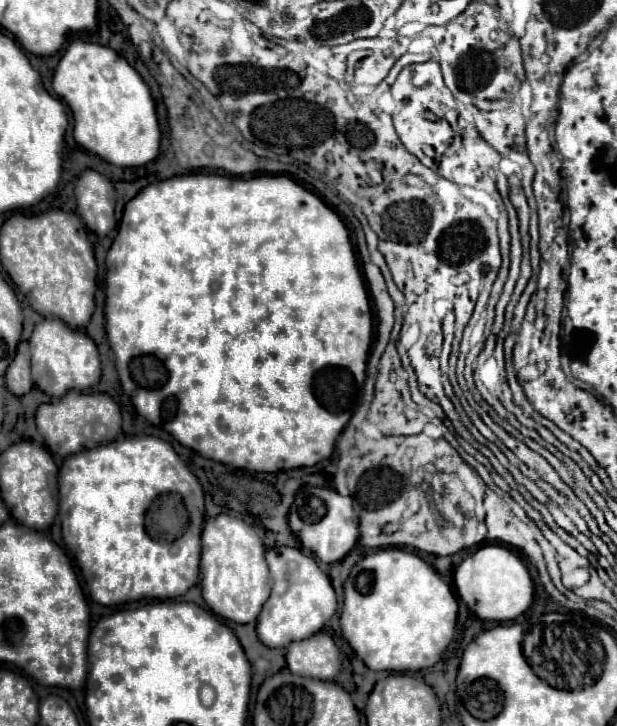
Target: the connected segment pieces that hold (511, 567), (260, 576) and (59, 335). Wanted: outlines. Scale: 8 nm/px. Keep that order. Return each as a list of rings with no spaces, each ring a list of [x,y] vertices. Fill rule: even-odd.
[[[484,545],[468,555],[456,569],[454,585],[460,599],[480,617],[488,621],[512,621],[520,617],[532,603],[532,579],[526,565],[516,553],[502,545]]]
[[[230,515],[208,519],[202,532],[202,597],[220,617],[236,623],[252,623],[270,595],[272,577],[264,559],[264,543],[252,525]]]
[[[44,319],[34,327],[30,337],[30,361],[32,361],[32,379],[38,389],[50,397],[62,397],[70,389],[84,391],[100,381],[100,355],[96,343],[88,335],[80,335],[70,329],[60,319]]]

